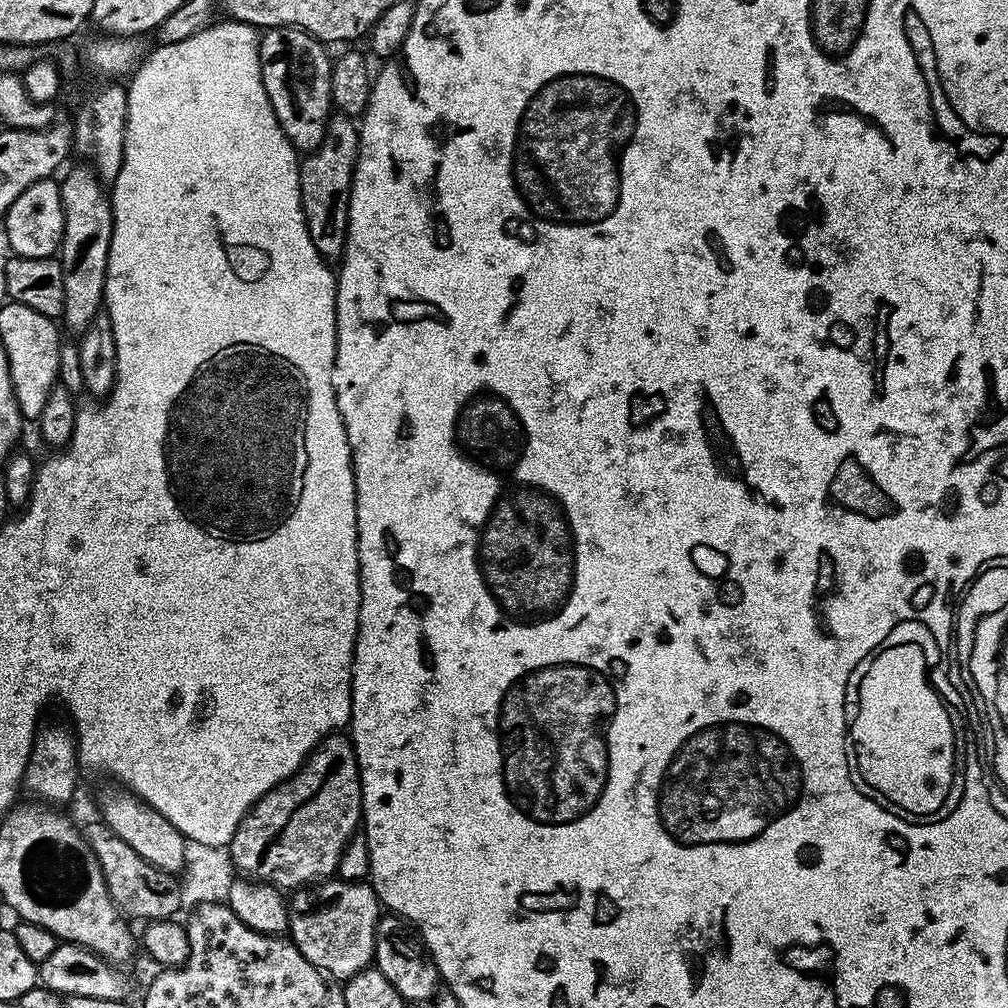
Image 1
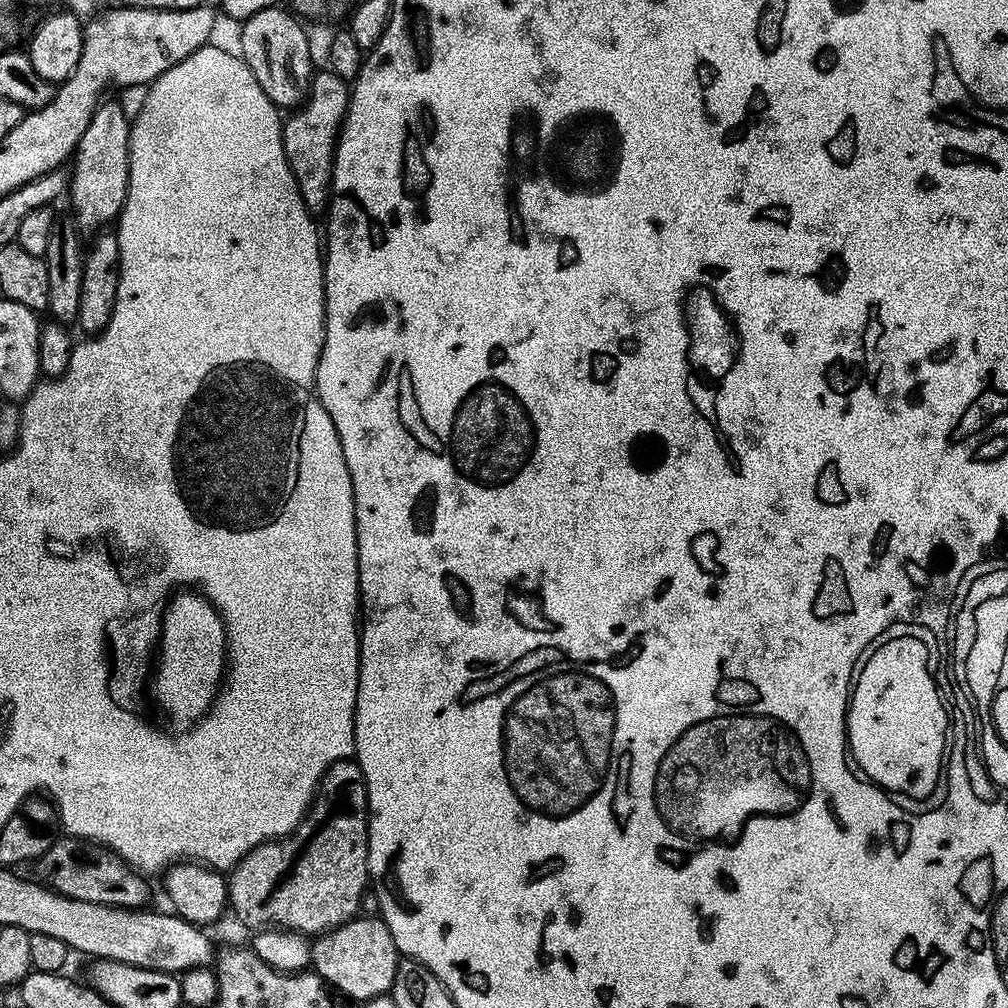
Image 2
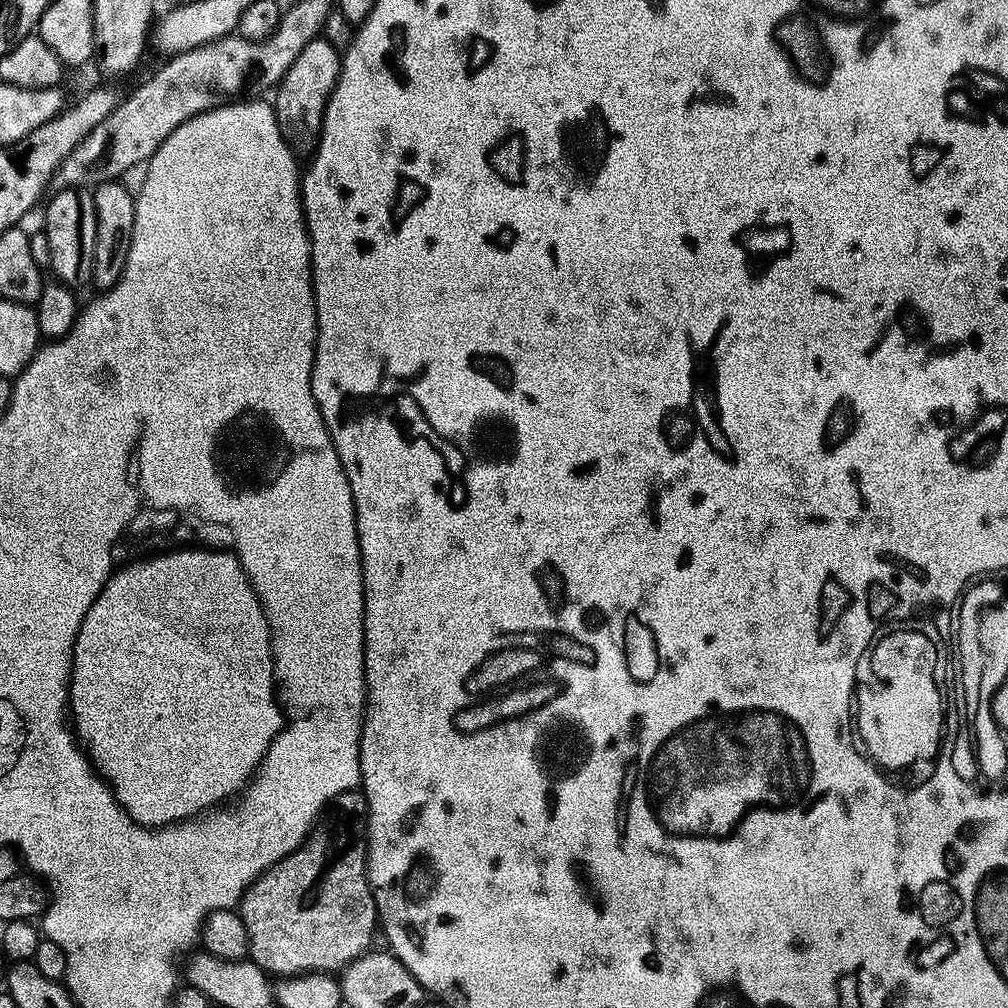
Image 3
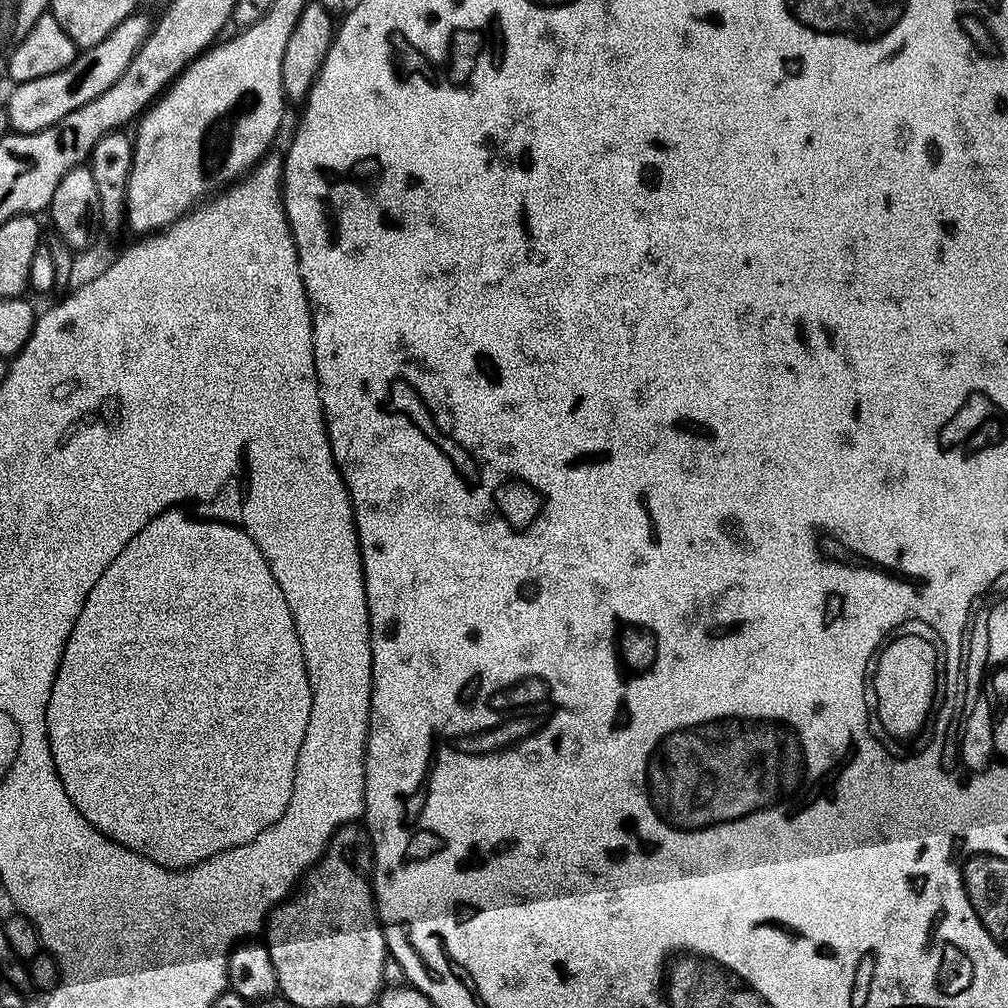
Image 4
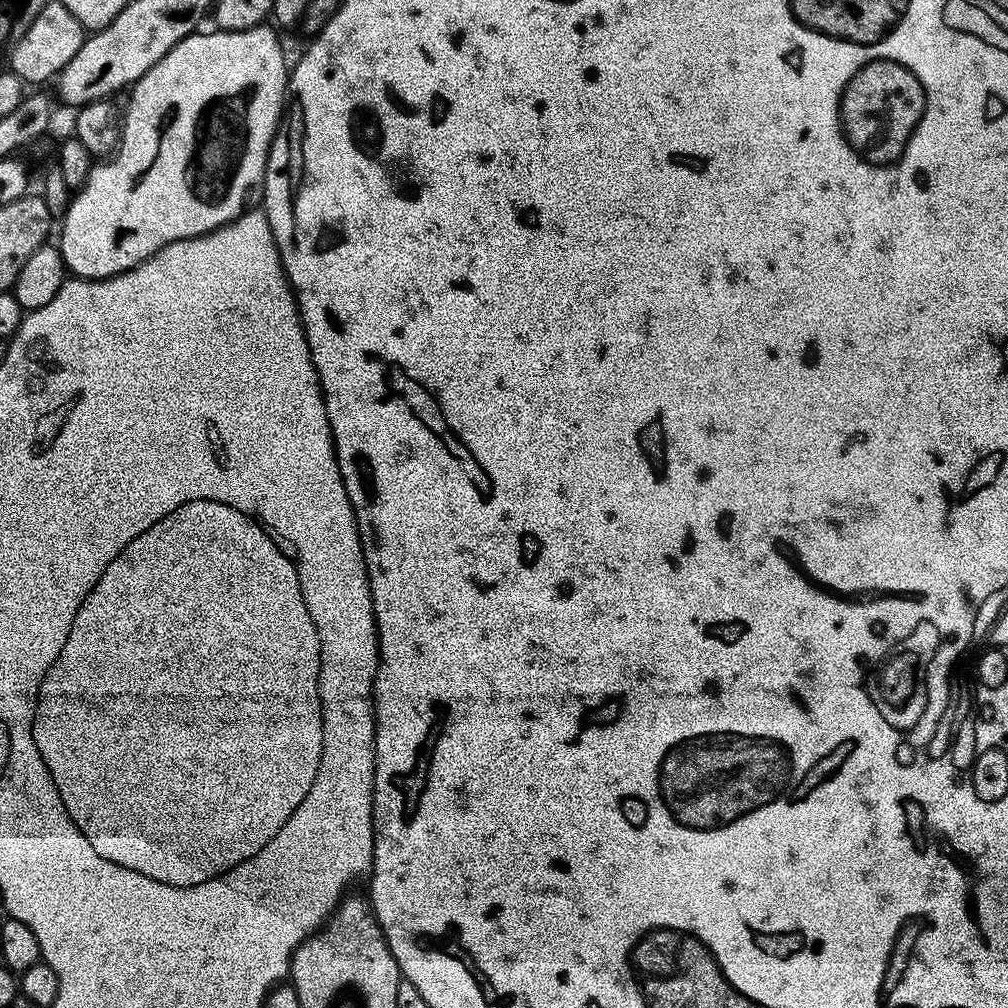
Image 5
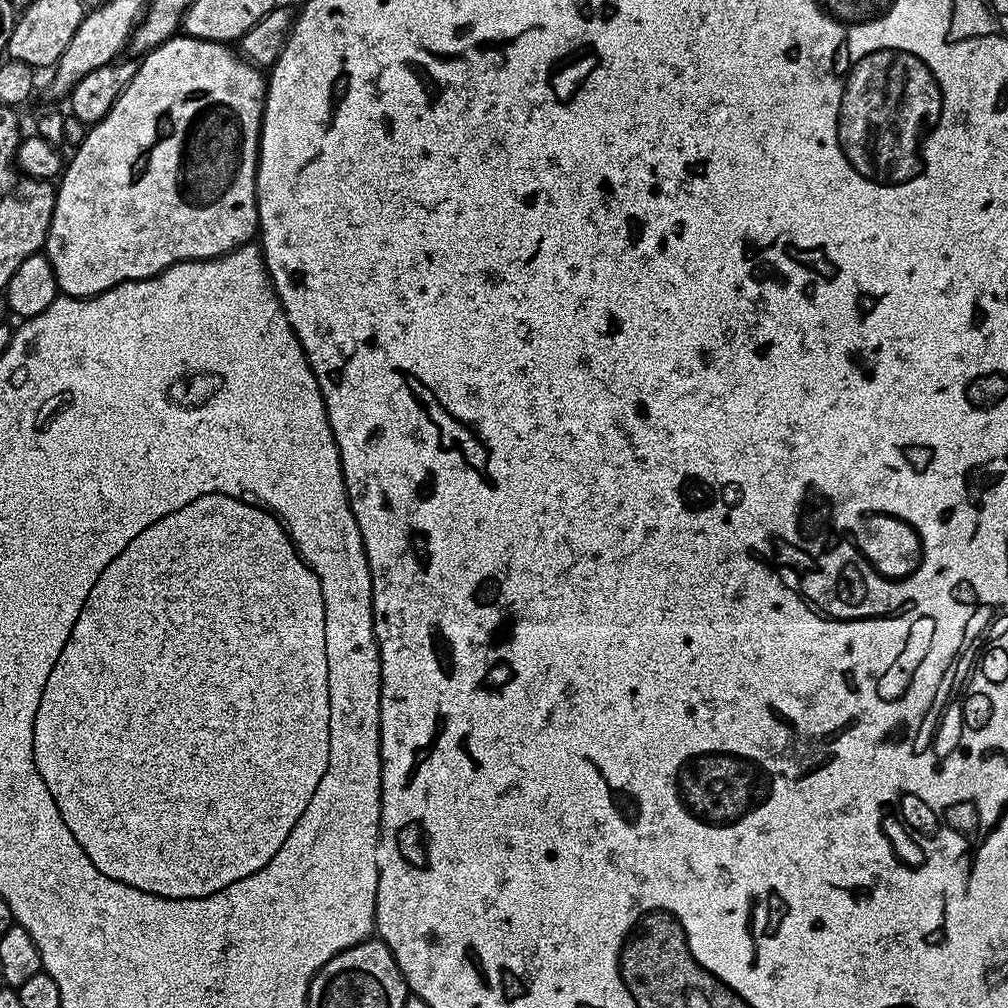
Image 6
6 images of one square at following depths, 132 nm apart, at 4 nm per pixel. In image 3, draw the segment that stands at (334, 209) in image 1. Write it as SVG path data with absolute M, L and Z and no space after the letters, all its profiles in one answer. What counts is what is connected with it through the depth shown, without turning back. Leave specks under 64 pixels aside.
M311 40L309 44L302 46L298 58L294 58L293 65L286 70L275 89L274 107L280 133L297 153L311 153L320 141L324 108L328 104L332 88L336 85L336 79L340 77L341 59L341 53L329 40Z

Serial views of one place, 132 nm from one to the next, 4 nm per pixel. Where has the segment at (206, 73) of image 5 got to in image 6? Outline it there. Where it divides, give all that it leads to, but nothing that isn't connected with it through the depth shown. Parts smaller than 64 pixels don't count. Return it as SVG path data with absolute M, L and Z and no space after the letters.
M183 34L173 36L139 61L130 86L126 86L106 118L87 129L85 140L72 152L72 160L70 156L59 177L56 205L46 241L46 255L54 266L57 289L63 295L81 298L97 296L128 280L157 276L162 274L162 270L187 260L212 260L216 256L227 256L257 235L260 215L256 205L256 165L260 159L260 123L264 121L266 76L255 64L248 63L243 56L233 49L232 53L228 48L231 47L227 43L218 40L199 40Z

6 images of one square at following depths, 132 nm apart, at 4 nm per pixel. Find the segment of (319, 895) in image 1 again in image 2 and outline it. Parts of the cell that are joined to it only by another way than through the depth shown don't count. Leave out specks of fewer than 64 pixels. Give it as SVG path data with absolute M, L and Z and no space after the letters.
M357 915L339 928L311 941L311 967L325 985L331 986L349 1001L363 1002L391 993L394 974L402 959L390 930L379 915Z

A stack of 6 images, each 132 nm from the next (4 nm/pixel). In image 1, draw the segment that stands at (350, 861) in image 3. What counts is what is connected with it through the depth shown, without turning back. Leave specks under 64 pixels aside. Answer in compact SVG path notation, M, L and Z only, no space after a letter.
M347 735L327 736L313 752L306 757L302 767L290 779L276 788L271 788L256 805L238 822L234 838L227 844L232 856L232 867L237 873L272 884L281 890L299 890L319 881L337 875L340 859L349 840L357 835L362 824L362 790L360 789L360 767L356 752Z

